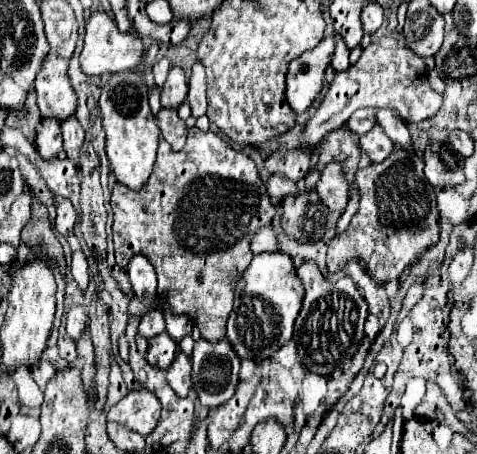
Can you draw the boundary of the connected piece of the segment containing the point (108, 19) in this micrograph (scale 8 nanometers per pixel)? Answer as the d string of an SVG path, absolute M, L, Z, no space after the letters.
M94 11L86 23L86 39L84 39L84 49L80 53L80 63L82 71L86 75L102 75L102 73L118 73L126 69L134 69L142 63L144 59L144 43L142 39L128 31L120 33L114 17L108 15L106 11Z

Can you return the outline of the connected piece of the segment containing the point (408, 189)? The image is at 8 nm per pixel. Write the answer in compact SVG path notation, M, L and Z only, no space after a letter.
M394 149L382 163L370 163L356 173L360 185L360 209L348 229L336 235L328 247L328 271L338 271L350 259L360 259L378 283L398 279L428 247L438 241L438 207L434 187L424 177L424 161L414 149Z

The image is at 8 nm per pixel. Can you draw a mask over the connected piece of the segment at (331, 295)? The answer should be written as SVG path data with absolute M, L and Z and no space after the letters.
M302 261L296 271L306 289L304 305L294 327L298 355L310 371L330 377L334 371L340 371L346 363L350 363L356 349L360 347L364 339L364 321L368 305L350 277L342 277L332 283L322 275L314 261Z

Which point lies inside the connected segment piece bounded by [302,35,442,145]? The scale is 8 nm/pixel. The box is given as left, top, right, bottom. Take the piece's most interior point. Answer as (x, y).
(388, 74)

